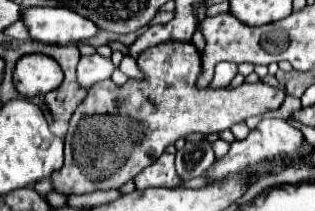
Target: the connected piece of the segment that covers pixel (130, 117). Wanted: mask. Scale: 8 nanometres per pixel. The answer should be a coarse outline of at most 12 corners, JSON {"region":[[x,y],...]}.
{"region":[[191,42],[141,52],[69,120],[57,192],[119,188],[193,132],[285,98],[263,82],[199,88]]}

